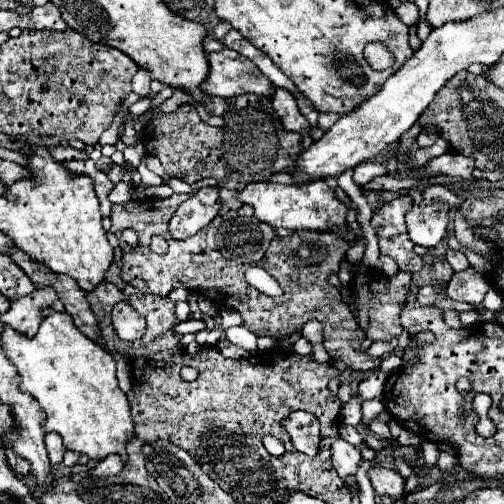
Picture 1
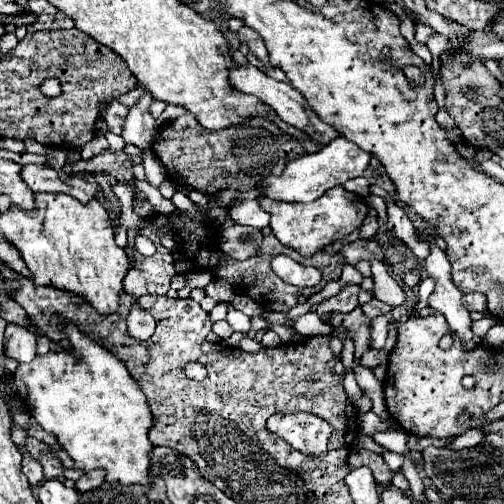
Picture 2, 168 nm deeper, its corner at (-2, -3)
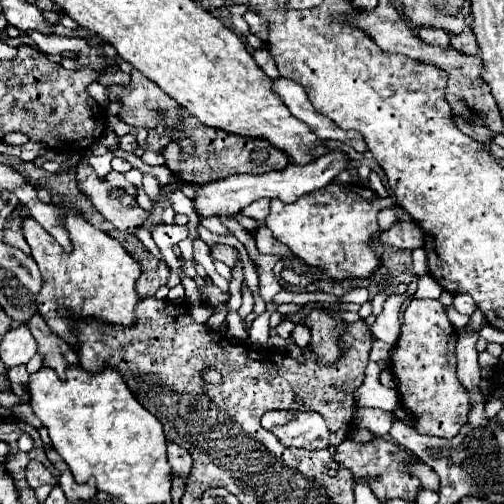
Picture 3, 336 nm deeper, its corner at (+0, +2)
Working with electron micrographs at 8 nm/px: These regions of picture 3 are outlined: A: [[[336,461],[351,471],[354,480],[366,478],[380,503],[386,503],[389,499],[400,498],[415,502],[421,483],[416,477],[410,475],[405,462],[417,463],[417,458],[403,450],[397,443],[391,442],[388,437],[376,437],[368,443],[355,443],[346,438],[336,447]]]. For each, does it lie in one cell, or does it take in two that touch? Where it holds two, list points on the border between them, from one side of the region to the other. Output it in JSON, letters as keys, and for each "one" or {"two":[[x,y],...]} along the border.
{"A":"one"}

